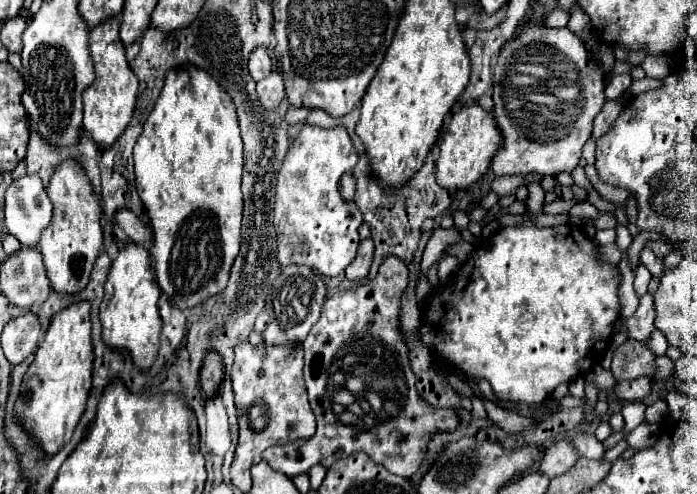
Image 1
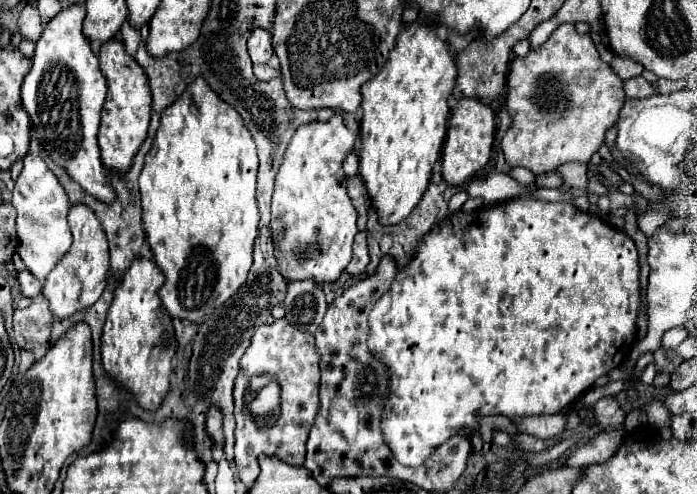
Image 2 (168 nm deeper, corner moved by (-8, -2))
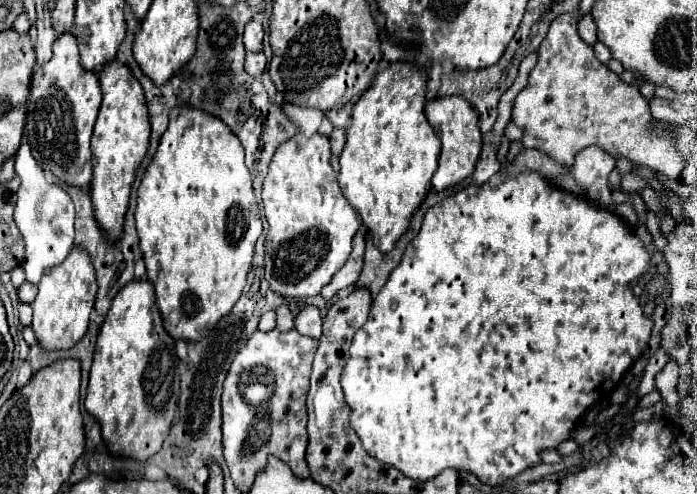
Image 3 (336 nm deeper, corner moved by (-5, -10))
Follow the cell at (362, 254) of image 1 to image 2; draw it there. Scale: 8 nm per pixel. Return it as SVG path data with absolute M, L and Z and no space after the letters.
M365 230L357 232L355 236L355 244L353 244L353 258L347 264L347 274L349 276L361 276L365 274L365 268L369 264L369 252L367 252L367 238L365 238Z

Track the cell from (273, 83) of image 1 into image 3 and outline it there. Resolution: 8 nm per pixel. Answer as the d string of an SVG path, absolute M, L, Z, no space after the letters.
M264 52L260 54L248 54L246 56L246 70L252 78L260 78L264 74L264 68L266 68L266 56Z

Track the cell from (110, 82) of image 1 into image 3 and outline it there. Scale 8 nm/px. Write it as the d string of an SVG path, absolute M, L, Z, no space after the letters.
M118 60L108 62L100 70L100 86L102 86L102 106L96 118L94 134L92 134L92 200L96 208L96 220L106 230L110 240L120 236L120 226L124 222L124 214L128 208L130 188L136 176L136 168L148 150L150 138L150 122L146 112L146 98L140 82L134 78L128 66Z

